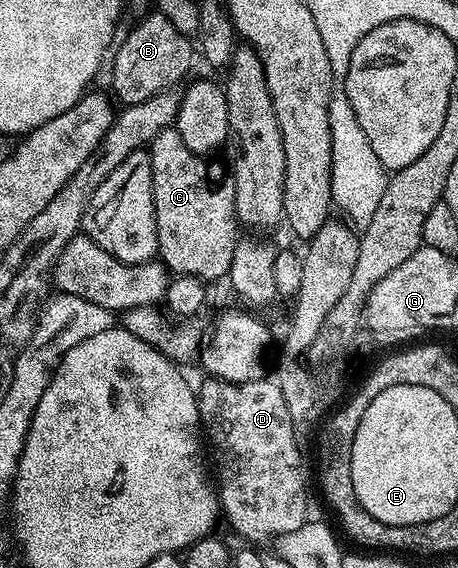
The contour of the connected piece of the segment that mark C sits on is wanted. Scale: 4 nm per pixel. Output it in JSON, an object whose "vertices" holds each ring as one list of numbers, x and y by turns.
{"vertices":[[162,130,152,140,149,153,153,172,153,200,155,201,155,223,157,224,157,254,172,275,188,274,204,280,226,279,231,273,235,245,241,240,241,223,235,216,235,192,230,185,211,187,207,166,202,157,189,149,181,140,178,130]]}

